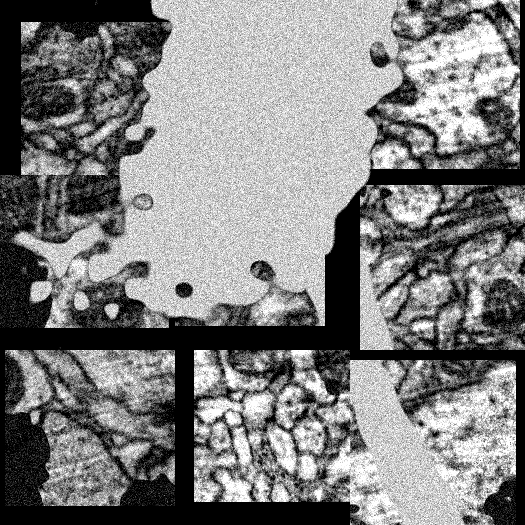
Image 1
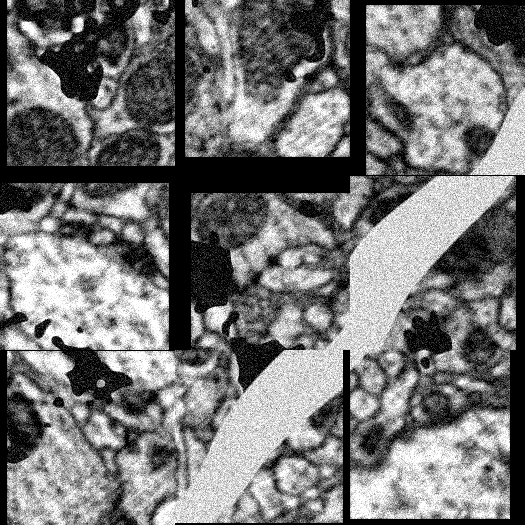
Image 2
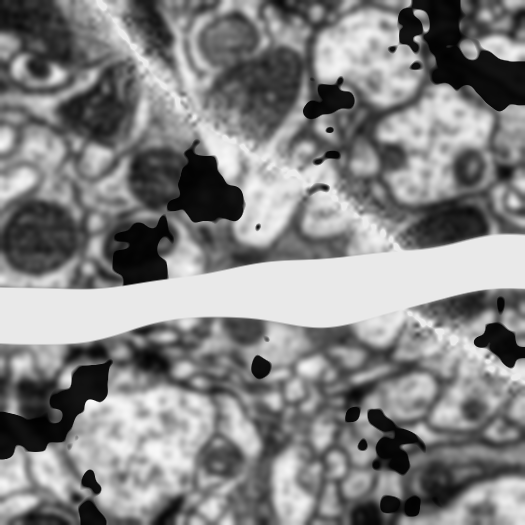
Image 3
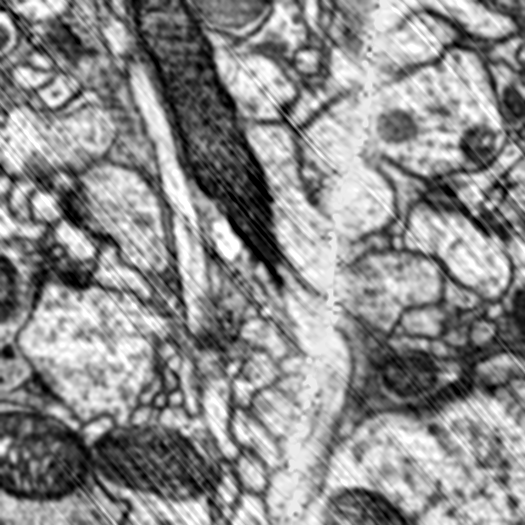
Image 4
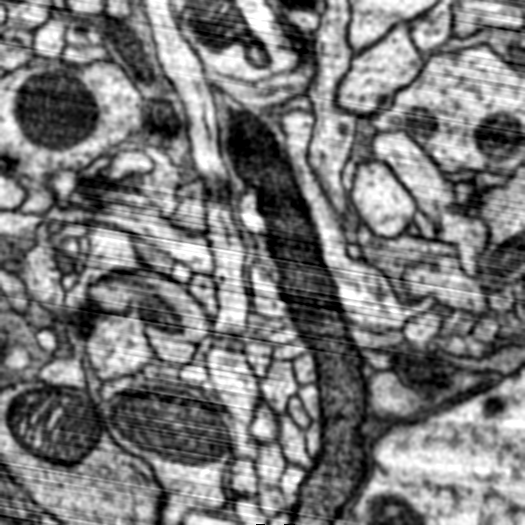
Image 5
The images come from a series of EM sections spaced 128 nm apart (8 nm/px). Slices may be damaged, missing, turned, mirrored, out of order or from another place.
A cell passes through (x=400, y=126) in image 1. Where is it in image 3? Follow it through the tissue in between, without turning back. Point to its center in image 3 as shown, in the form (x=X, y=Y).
(x=376, y=50)

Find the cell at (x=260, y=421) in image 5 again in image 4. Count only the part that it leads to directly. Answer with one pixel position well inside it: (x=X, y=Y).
(x=216, y=402)

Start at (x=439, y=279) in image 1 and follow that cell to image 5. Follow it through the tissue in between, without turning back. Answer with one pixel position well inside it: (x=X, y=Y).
(x=443, y=277)

